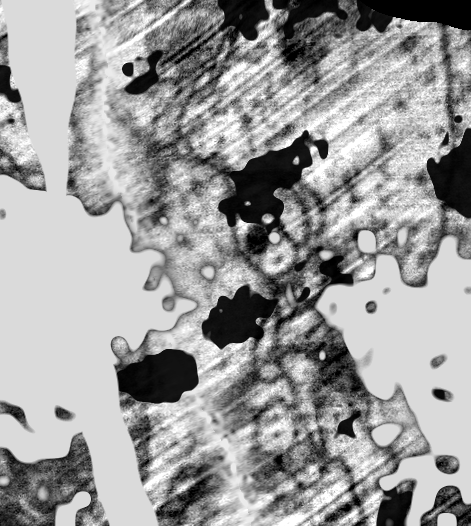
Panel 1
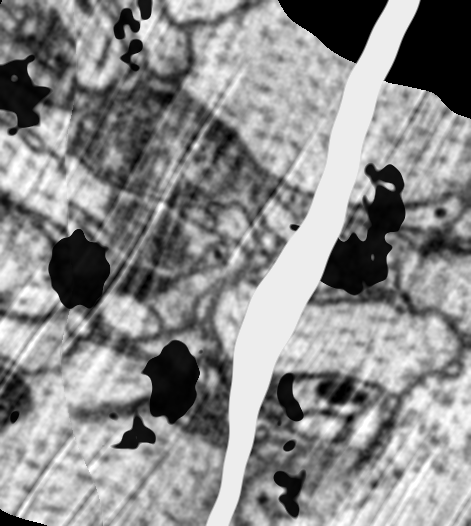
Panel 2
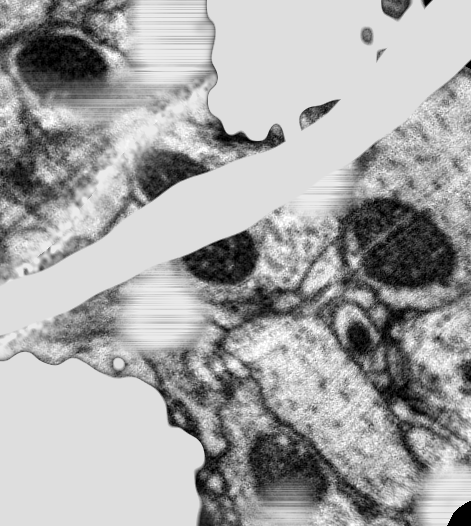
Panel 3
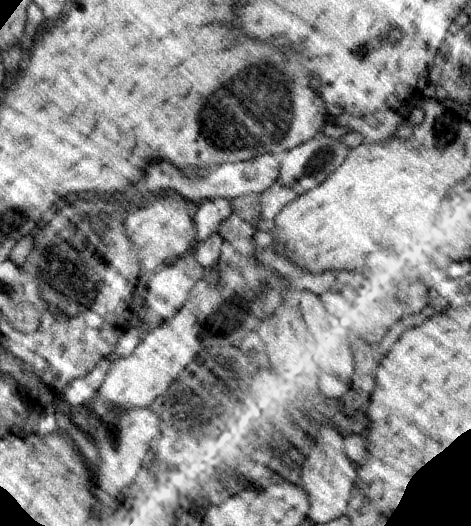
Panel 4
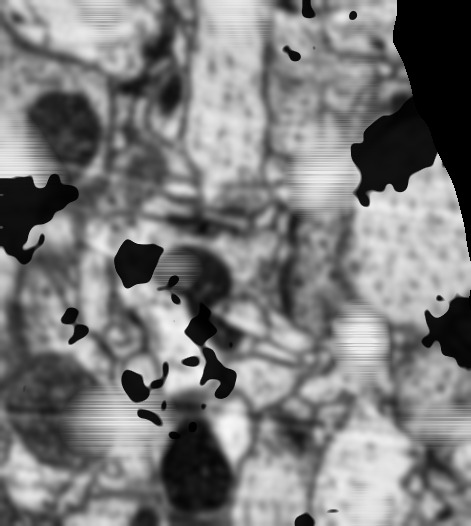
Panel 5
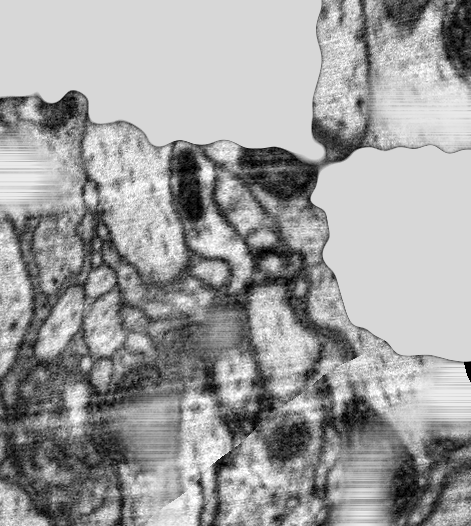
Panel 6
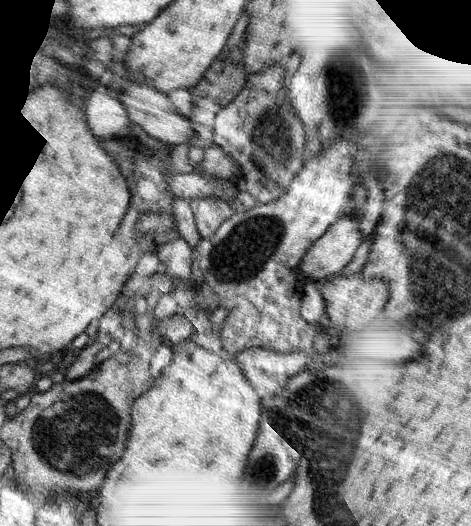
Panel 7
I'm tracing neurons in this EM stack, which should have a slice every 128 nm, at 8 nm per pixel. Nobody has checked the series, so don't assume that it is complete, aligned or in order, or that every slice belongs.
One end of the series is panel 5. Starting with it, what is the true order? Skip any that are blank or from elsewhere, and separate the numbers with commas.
5, 3, 7, 4, 6, 2, 1

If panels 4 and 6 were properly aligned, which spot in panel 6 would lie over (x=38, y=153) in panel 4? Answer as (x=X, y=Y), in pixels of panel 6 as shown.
(x=378, y=356)

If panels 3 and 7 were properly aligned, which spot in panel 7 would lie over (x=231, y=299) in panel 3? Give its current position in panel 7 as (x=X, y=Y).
(x=190, y=287)

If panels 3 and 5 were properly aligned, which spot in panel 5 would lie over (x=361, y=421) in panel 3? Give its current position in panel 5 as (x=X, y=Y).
(x=214, y=66)

